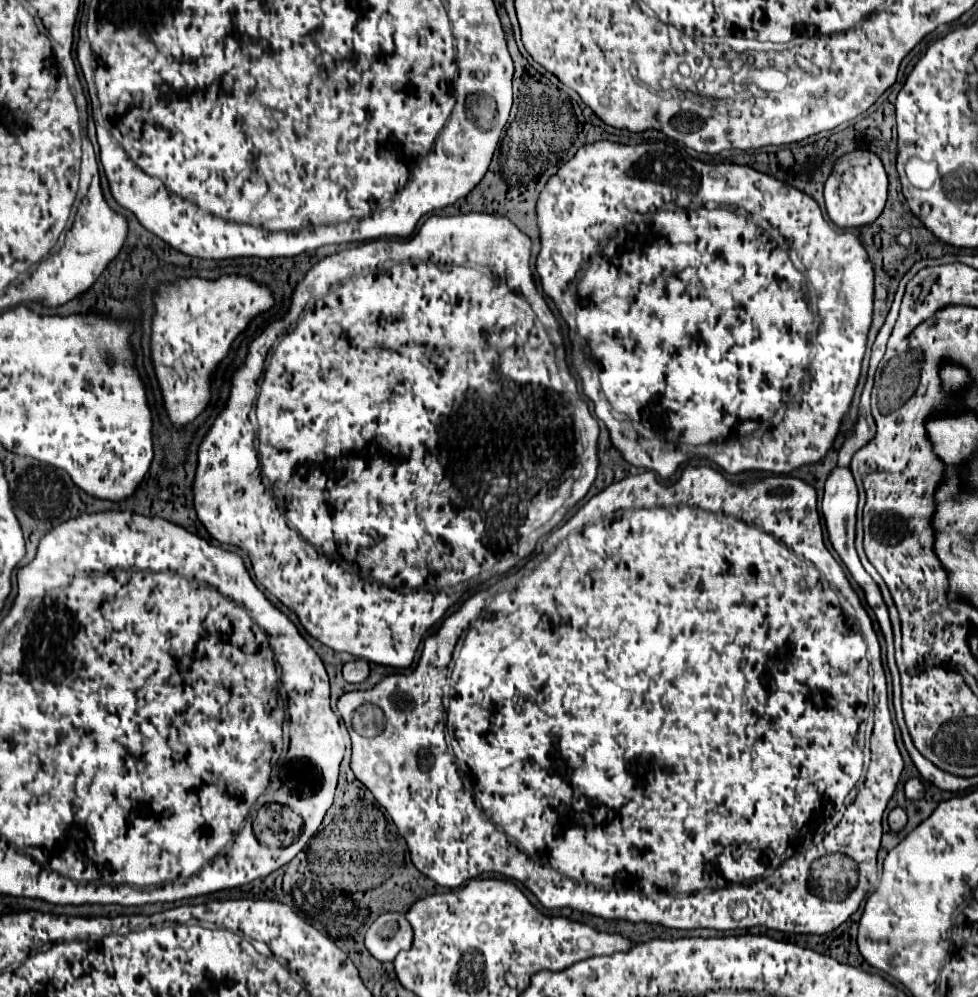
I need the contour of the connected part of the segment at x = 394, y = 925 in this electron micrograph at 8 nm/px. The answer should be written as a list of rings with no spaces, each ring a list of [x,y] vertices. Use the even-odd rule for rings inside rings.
[[[400,913],[380,915],[366,933],[366,947],[378,961],[394,961],[394,957],[410,949],[414,931],[408,919]]]

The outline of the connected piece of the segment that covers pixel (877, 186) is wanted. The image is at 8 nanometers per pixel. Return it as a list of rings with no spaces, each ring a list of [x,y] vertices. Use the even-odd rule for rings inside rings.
[[[854,149],[846,155],[842,155],[824,185],[824,199],[826,199],[826,211],[828,217],[842,229],[848,227],[860,227],[868,225],[878,219],[878,215],[884,209],[888,193],[888,175],[884,171],[882,161],[878,155],[872,155],[868,149]]]

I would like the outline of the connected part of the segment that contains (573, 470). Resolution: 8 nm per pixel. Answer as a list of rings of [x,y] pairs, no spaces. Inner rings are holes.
[[[468,213],[456,217],[432,215],[410,239],[404,241],[378,239],[346,249],[338,255],[326,257],[308,271],[304,281],[300,281],[294,297],[291,297],[291,306],[285,316],[270,322],[264,333],[250,343],[250,353],[246,363],[234,373],[228,405],[216,417],[212,429],[208,431],[198,451],[194,507],[198,519],[208,529],[208,533],[222,543],[242,549],[250,557],[254,575],[264,585],[264,589],[270,591],[282,605],[292,609],[300,625],[322,645],[334,651],[346,651],[350,655],[380,665],[410,667],[426,631],[438,619],[444,617],[448,607],[452,607],[462,597],[468,583],[474,579],[486,581],[496,573],[502,575],[508,569],[512,569],[520,559],[530,557],[536,549],[542,527],[546,525],[548,519],[552,519],[552,515],[556,515],[556,511],[560,511],[560,507],[564,507],[564,503],[572,495],[574,485],[580,485],[580,499],[582,499],[588,493],[590,485],[594,483],[596,469],[598,469],[598,423],[590,415],[586,403],[580,401],[578,393],[564,391],[564,383],[560,379],[554,359],[556,347],[550,335],[544,331],[548,325],[556,327],[550,309],[530,307],[530,303],[524,301],[536,293],[528,287],[534,285],[530,273],[530,251],[532,251],[530,237],[518,231],[516,225],[510,223],[506,217]],[[277,345],[264,371],[264,361]],[[262,373],[264,373],[264,381],[260,385],[260,395],[258,395],[258,381]],[[254,403],[260,423],[260,465],[264,467],[262,469],[264,477],[272,489],[266,489],[256,457],[256,435],[252,433],[250,417],[248,417]],[[486,457],[488,457],[488,521],[486,521],[486,507],[484,507]]]

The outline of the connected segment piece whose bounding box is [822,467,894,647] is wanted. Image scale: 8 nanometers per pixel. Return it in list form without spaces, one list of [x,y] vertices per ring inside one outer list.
[[[836,467],[828,481],[826,481],[826,491],[824,491],[824,501],[822,501],[822,513],[824,513],[824,521],[826,521],[826,529],[828,529],[828,539],[834,547],[834,551],[838,553],[838,557],[842,559],[842,563],[846,565],[846,569],[850,571],[852,579],[860,585],[860,589],[864,591],[864,597],[866,597],[866,603],[868,607],[874,611],[876,619],[878,619],[878,625],[882,629],[882,635],[886,639],[886,645],[888,647],[894,647],[894,641],[892,641],[892,627],[890,627],[890,619],[888,619],[888,609],[886,609],[886,603],[882,601],[882,595],[880,595],[880,589],[878,585],[872,581],[872,577],[864,571],[860,559],[858,559],[858,553],[854,549],[854,539],[856,539],[856,505],[858,505],[858,489],[856,489],[856,483],[854,483],[854,477],[850,473],[850,469],[840,469]]]

